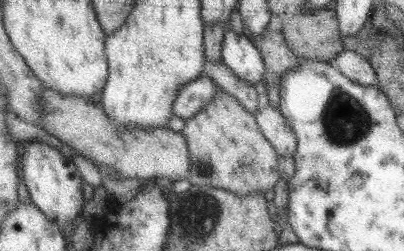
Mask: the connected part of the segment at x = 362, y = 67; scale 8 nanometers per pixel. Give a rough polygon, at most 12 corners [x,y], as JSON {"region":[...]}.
{"region":[[342,50],[329,62],[353,83],[378,86],[363,56]]}

